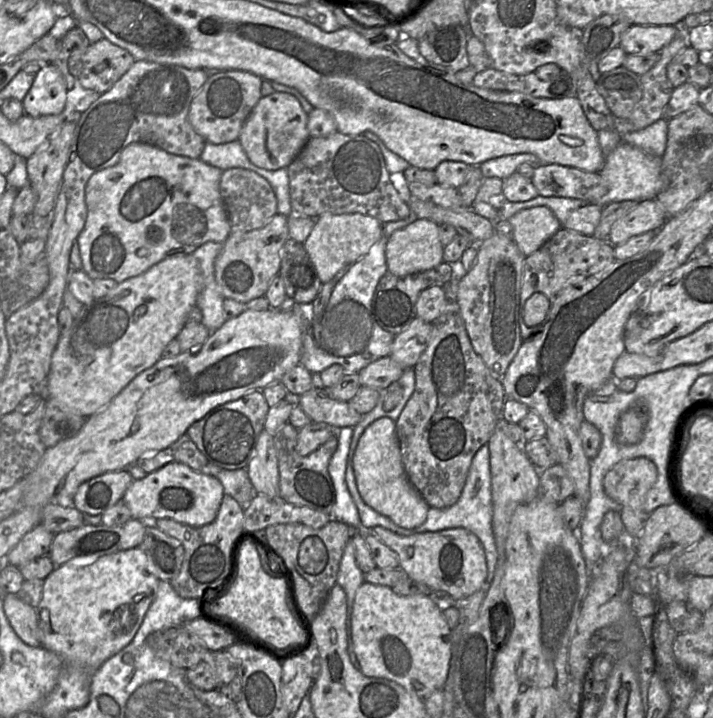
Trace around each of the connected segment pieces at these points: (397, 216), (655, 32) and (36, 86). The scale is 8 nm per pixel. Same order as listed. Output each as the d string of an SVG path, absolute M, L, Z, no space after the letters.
M337 131L326 137L310 137L287 169L293 214L315 219L322 214L360 213L373 217L384 224L406 219L412 213L409 205L390 180L390 173L380 148L362 134L345 135Z
M631 25L621 36L619 47L626 54L645 55L661 51L677 35L675 25Z
M53 63L44 64L22 100L24 114L40 117L62 113L68 91L57 66Z

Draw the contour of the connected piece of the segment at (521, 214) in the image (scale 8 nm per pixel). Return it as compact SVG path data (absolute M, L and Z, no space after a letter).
M545 206L521 210L508 221L512 226L513 241L526 257L562 228L554 213Z

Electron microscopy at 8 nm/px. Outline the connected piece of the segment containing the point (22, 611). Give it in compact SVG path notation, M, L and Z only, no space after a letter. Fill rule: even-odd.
M6 594L3 599L5 615L18 637L27 645L41 647L37 611L17 594Z

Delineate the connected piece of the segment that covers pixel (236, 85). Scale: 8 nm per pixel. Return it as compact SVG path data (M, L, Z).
M227 71L210 74L208 80L193 98L188 114L195 131L208 143L223 144L238 140L242 127L263 97L263 79L245 71Z

